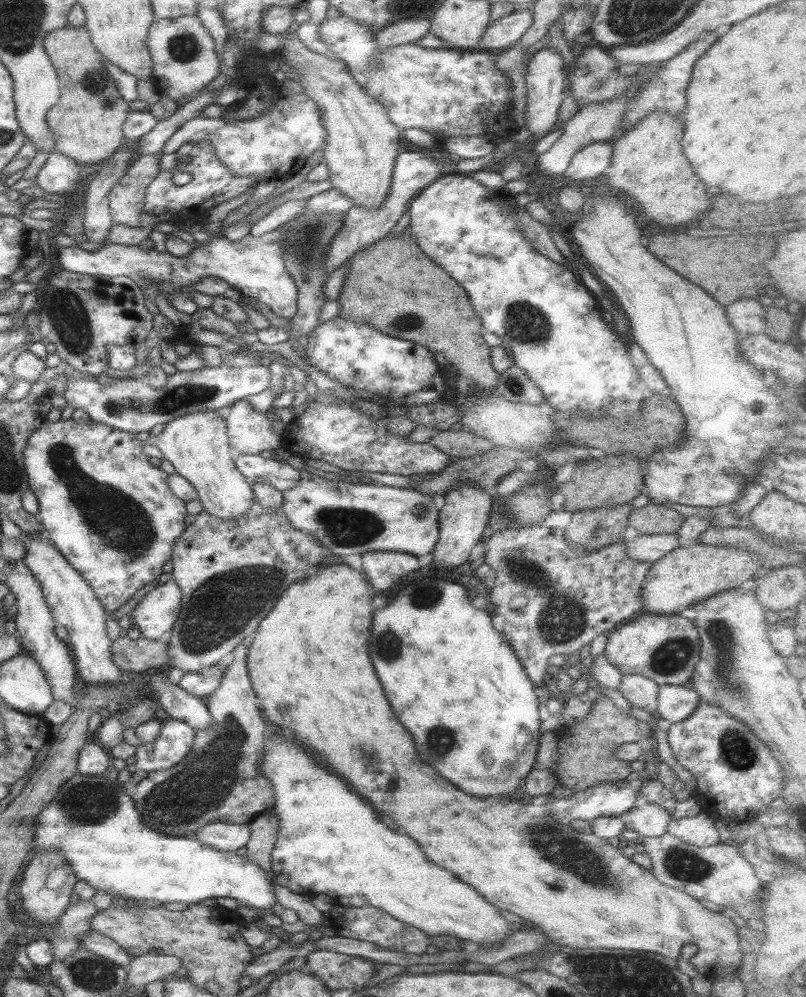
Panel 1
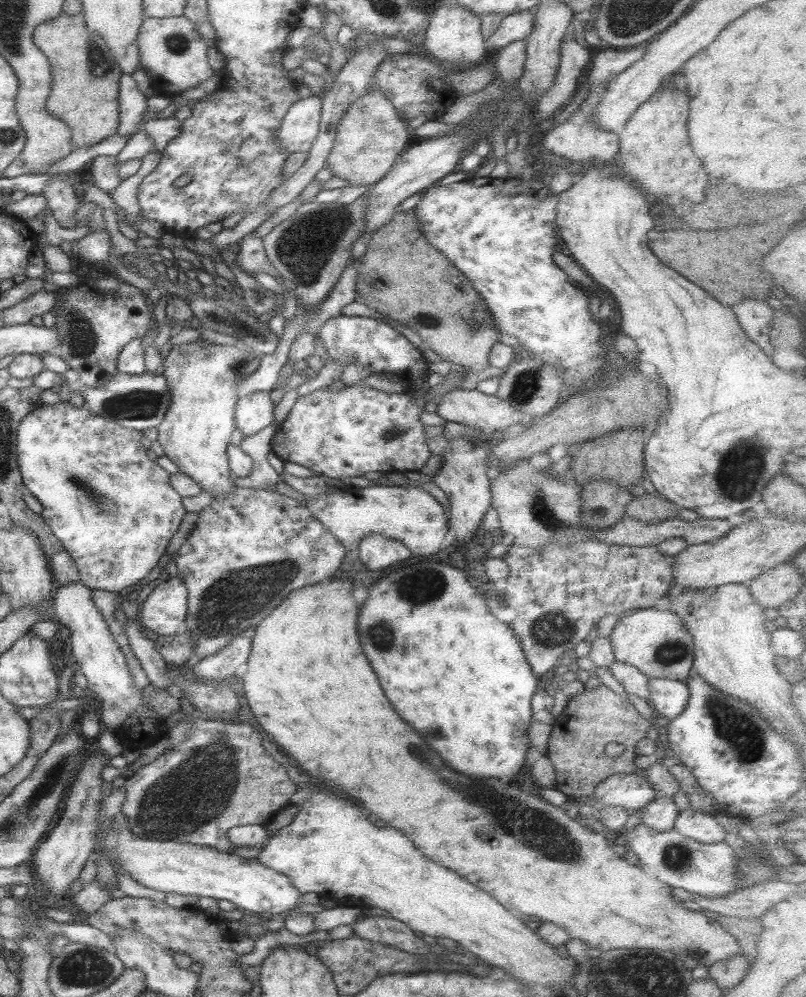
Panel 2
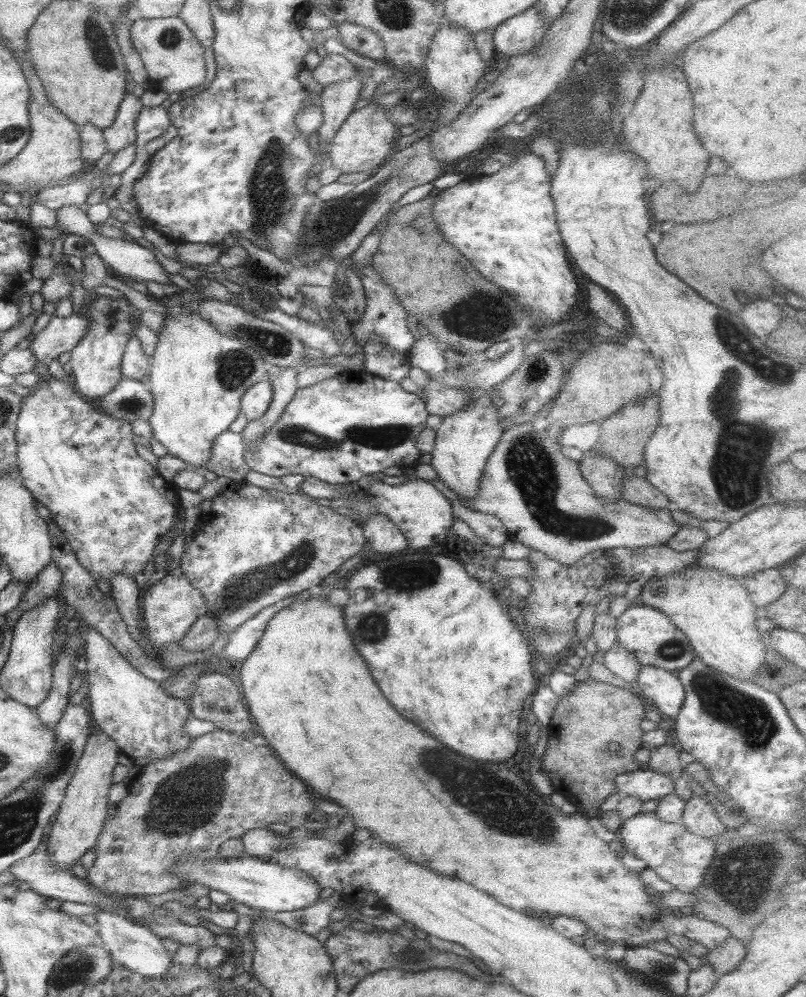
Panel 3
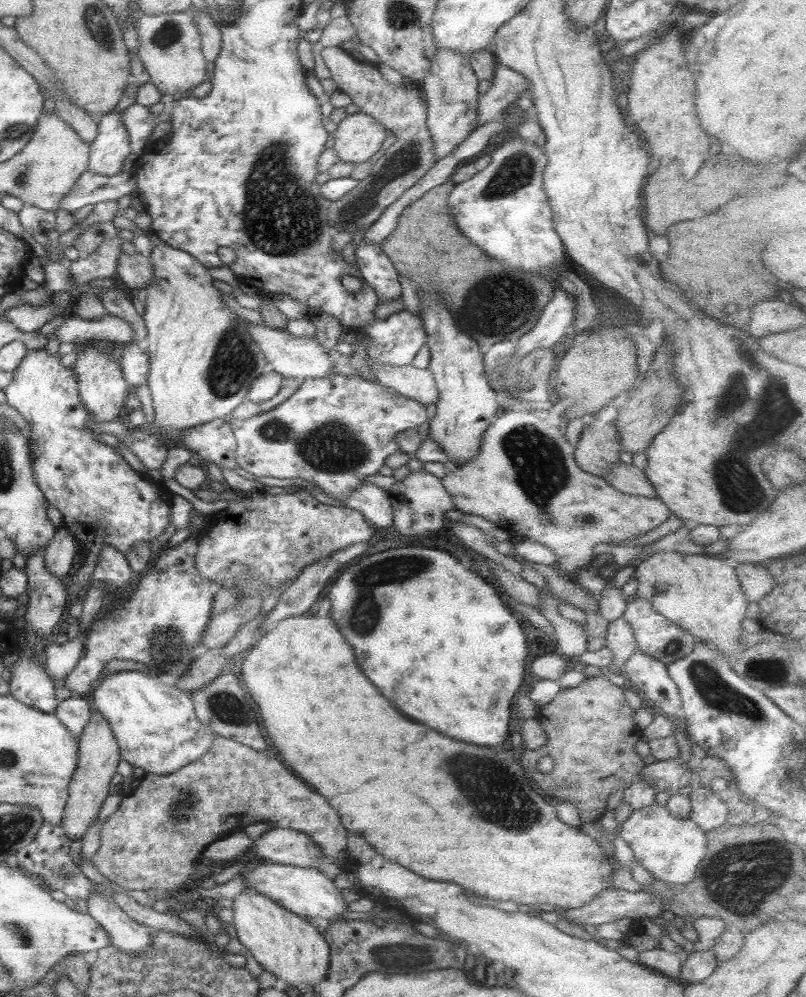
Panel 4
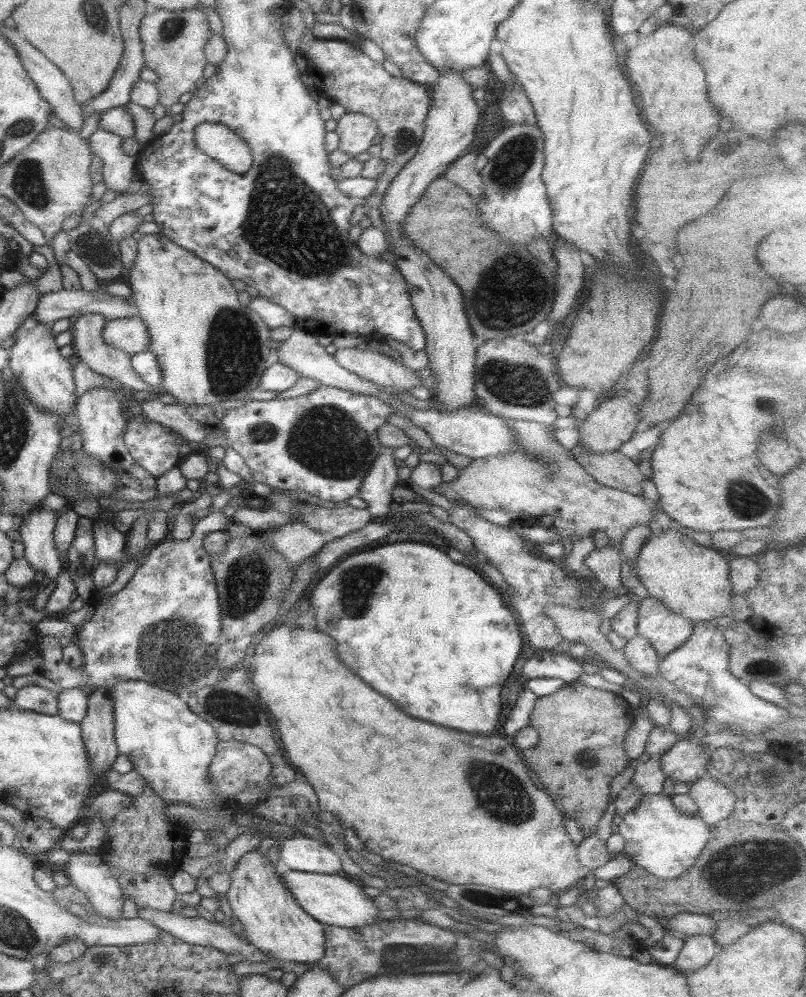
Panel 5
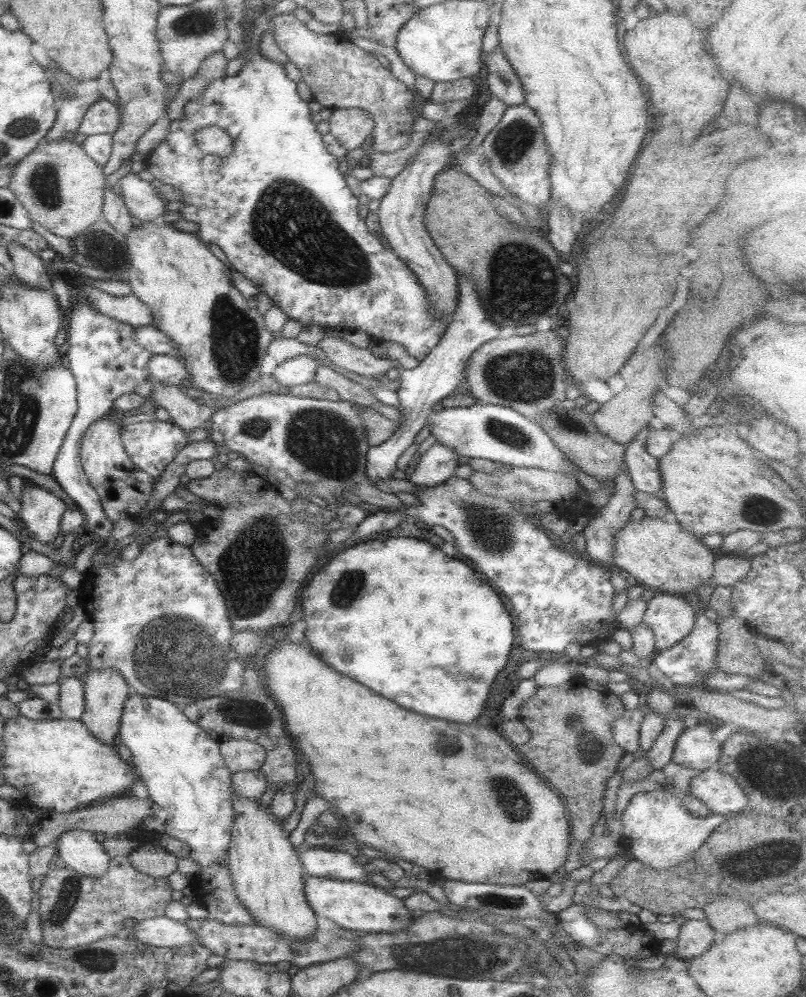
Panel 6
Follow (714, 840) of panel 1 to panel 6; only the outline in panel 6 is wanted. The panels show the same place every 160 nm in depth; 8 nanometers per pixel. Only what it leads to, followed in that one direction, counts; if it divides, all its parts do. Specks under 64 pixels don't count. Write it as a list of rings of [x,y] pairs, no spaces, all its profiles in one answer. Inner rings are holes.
[[[715,767],[696,773],[689,781],[687,794],[705,804],[708,812],[719,816],[743,812],[747,804],[746,794],[737,781]]]

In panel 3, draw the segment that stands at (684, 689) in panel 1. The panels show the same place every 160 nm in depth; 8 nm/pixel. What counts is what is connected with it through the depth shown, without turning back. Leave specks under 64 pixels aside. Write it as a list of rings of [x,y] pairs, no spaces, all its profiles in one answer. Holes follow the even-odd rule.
[[[640,666],[636,682],[641,688],[641,696],[655,706],[665,721],[679,712],[684,688],[677,674],[653,666]]]

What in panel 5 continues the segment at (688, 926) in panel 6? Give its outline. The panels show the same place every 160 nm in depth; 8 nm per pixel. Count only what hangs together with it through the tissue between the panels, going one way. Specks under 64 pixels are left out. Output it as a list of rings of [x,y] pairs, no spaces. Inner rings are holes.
[[[689,936],[684,939],[672,967],[687,975],[705,967],[717,952],[716,943],[707,936]]]

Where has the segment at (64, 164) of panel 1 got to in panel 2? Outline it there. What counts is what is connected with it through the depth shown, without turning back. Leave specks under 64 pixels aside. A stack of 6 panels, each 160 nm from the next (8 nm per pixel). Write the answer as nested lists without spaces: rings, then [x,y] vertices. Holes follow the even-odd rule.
[[[73,174],[52,175],[46,187],[43,187],[39,192],[44,197],[45,206],[51,210],[58,225],[66,229],[79,224],[72,217],[72,212],[78,207],[79,198],[75,195],[74,185],[66,179],[68,175]]]

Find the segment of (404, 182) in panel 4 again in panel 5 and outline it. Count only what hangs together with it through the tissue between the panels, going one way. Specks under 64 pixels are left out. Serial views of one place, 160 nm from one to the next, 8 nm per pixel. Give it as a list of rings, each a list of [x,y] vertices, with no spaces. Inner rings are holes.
[[[308,35],[299,40],[297,51],[307,62],[306,73],[314,78],[314,85],[321,96],[333,104],[342,106],[346,112],[368,116],[375,122],[377,130],[384,140],[380,143],[378,157],[384,160],[384,169],[374,178],[374,189],[360,204],[366,209],[378,208],[391,179],[405,166],[416,153],[420,140],[426,111],[430,105],[430,96],[425,86],[418,85],[403,77],[389,75],[375,62],[364,55],[359,46],[350,42],[316,39],[309,40]]]

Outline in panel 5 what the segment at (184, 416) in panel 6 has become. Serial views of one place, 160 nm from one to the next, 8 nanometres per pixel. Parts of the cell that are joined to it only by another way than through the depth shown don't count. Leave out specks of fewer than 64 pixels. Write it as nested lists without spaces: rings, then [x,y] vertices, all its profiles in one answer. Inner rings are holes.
[[[87,313],[75,316],[71,319],[69,326],[71,334],[71,347],[73,348],[73,360],[83,362],[89,370],[93,370],[95,374],[110,378],[113,382],[117,382],[123,388],[131,388],[138,392],[138,397],[143,397],[145,400],[156,400],[160,393],[160,389],[153,386],[147,386],[140,378],[131,370],[130,355],[125,351],[117,350],[108,344],[105,344],[102,339],[103,325],[106,320],[101,314]]]

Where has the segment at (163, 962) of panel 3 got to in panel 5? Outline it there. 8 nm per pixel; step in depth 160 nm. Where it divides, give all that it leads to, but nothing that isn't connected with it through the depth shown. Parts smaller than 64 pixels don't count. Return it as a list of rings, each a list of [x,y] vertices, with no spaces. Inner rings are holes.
[[[69,852],[69,860],[61,869],[68,876],[70,885],[86,896],[97,917],[121,919],[122,890],[109,867],[102,862],[100,853]]]

